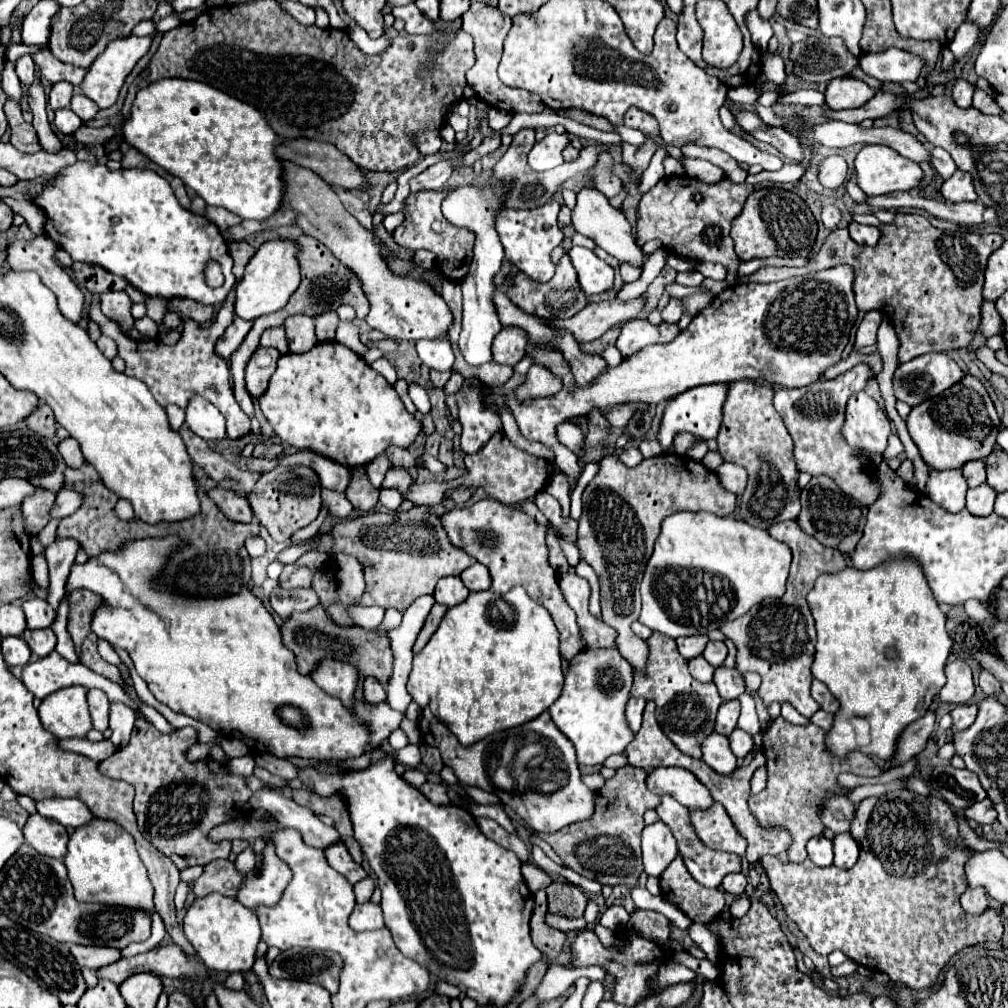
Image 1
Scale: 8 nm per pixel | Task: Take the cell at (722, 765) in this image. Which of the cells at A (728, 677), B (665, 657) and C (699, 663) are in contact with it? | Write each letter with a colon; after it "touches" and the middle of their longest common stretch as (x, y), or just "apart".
A: apart
B: touches (702, 743)
C: apart

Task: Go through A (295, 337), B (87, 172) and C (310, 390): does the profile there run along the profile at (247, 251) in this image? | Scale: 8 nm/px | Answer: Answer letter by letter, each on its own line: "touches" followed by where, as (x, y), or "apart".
A: apart
B: touches (232, 262)
C: apart

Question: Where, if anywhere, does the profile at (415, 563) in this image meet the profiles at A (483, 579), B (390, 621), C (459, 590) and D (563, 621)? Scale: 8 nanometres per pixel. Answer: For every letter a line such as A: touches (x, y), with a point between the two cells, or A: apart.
A: touches (466, 568)
B: touches (395, 609)
C: touches (441, 578)
D: touches (455, 544)

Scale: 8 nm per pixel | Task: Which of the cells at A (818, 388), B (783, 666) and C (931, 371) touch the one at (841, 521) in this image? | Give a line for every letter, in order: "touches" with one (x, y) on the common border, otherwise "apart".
A: touches (841, 488)
B: touches (819, 540)
C: apart

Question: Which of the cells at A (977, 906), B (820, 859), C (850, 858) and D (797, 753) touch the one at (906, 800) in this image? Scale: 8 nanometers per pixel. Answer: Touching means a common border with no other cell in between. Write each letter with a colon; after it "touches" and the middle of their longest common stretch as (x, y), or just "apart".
A: touches (967, 912)
B: touches (817, 864)
C: touches (857, 856)
D: touches (794, 863)

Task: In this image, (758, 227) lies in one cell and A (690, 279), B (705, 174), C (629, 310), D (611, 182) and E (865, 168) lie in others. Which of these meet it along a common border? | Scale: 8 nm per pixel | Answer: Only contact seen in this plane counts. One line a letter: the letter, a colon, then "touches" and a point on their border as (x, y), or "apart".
A: apart
B: apart
C: apart
D: apart
E: apart

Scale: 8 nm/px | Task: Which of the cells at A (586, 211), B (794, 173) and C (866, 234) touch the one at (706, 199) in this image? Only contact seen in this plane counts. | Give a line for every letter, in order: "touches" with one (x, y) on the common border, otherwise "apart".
A: touches (636, 243)
B: touches (750, 184)
C: apart

